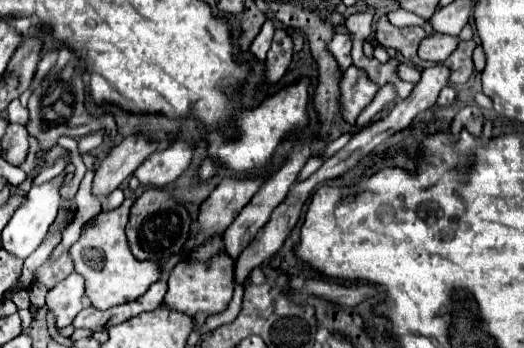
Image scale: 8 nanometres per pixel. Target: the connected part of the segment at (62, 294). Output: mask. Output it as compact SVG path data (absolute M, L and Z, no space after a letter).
M72 272L46 294L46 306L56 316L58 328L66 328L74 322L74 318L82 310L82 296L84 282L78 272Z

